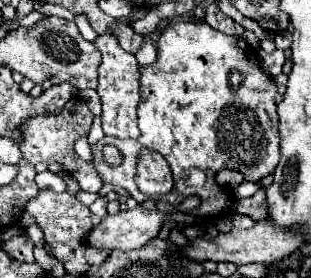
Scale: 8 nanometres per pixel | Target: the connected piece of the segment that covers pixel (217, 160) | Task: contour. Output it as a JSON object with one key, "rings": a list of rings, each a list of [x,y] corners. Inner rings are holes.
{"rings":[[[173,22],[169,24],[159,40],[157,40],[157,62],[151,66],[139,68],[139,140],[121,140],[115,142],[111,136],[103,136],[97,144],[91,146],[93,152],[93,166],[97,168],[99,176],[105,184],[119,184],[125,190],[131,192],[131,196],[137,202],[147,200],[133,182],[135,176],[135,164],[137,164],[137,148],[147,146],[155,152],[163,154],[163,158],[169,162],[173,178],[175,178],[175,192],[161,196],[169,204],[177,204],[179,200],[185,200],[189,194],[197,194],[203,198],[203,206],[217,204],[217,194],[221,196],[225,190],[219,188],[215,182],[215,172],[221,168],[233,168],[239,170],[247,180],[261,180],[263,176],[271,174],[279,162],[279,132],[277,132],[277,104],[281,100],[281,94],[277,92],[277,84],[271,76],[263,74],[259,60],[255,56],[255,50],[237,36],[227,36],[209,24],[195,24],[195,22]],[[105,144],[115,144],[123,152],[123,164],[121,166],[105,166],[101,160],[101,148]],[[189,170],[201,170],[205,174],[203,186],[193,186],[189,182]]]}

